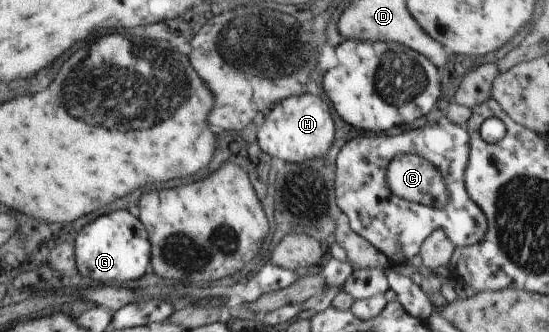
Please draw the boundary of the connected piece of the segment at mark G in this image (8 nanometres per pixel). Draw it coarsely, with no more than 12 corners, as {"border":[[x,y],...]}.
{"border":[[130,211],[74,235],[77,273],[91,284],[151,272],[153,243]]}

